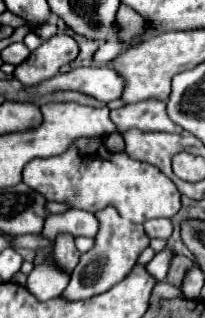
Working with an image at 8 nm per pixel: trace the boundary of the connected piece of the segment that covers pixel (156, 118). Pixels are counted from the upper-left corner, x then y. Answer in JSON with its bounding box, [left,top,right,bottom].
[110,100,182,136]

